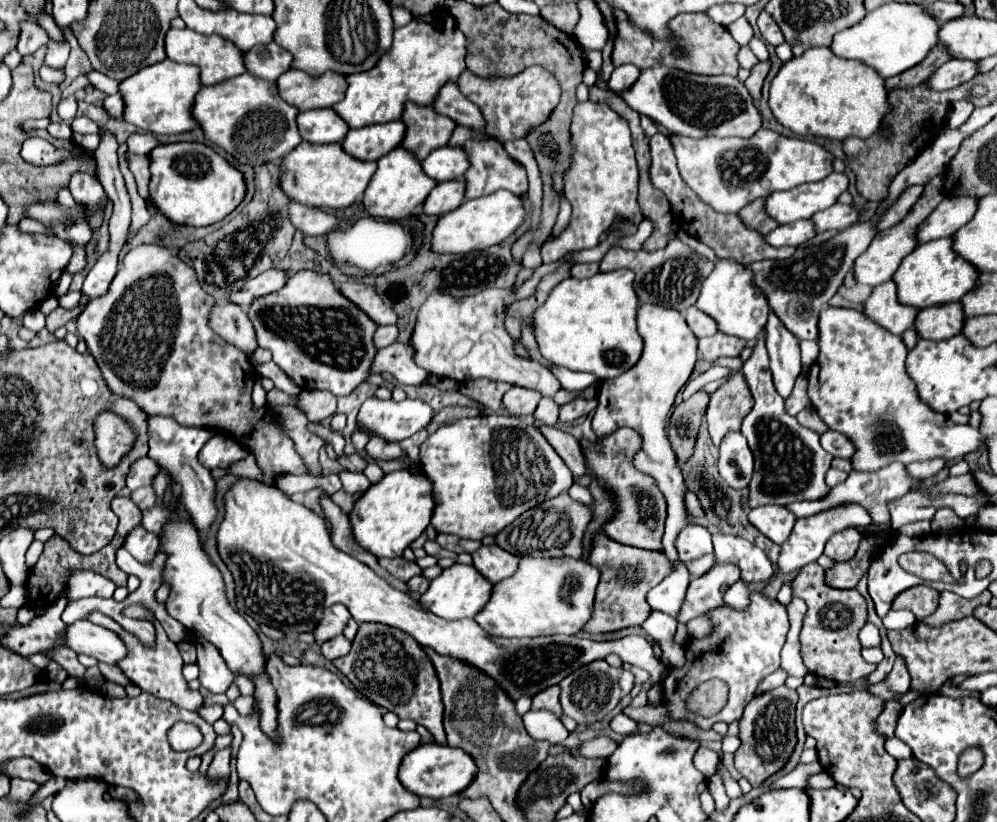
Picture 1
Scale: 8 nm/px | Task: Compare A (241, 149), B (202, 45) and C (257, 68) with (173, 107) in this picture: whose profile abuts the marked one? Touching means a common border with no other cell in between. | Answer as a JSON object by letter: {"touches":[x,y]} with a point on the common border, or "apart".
{"A":{"touches":[192,108]},"B":{"touches":[189,64]},"C":"apart"}

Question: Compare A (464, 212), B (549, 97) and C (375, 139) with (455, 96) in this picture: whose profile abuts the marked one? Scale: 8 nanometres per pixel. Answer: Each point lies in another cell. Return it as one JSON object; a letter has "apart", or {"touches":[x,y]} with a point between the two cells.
{"A":"apart","B":{"touches":[476,105]},"C":"apart"}

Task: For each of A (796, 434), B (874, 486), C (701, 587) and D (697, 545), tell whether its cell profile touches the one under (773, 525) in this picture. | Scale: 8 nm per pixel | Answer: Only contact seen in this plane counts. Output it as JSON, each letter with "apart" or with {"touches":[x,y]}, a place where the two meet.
{"A":{"touches":[768,504]},"B":{"touches":[791,511]},"C":"apart","D":"apart"}

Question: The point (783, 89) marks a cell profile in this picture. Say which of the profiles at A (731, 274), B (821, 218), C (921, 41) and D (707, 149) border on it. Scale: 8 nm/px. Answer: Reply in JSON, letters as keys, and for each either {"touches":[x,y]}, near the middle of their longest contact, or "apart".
{"A":"apart","B":"apart","C":{"touches":[860,61]},"D":{"touches":[807,137]}}

